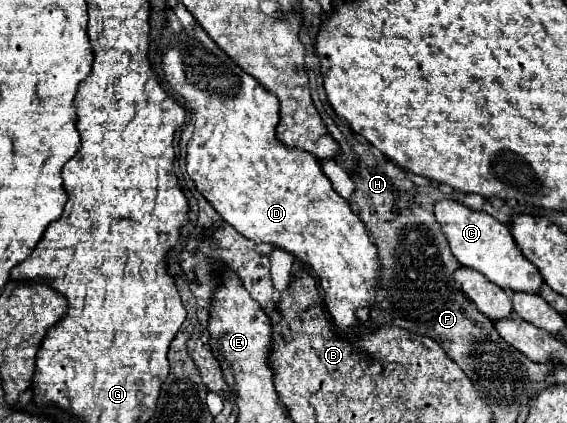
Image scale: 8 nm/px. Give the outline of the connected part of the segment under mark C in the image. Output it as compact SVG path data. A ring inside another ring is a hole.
M442 199L434 205L434 215L436 221L440 223L442 233L448 239L448 245L454 253L454 257L460 261L464 267L472 267L480 271L484 277L488 277L492 283L500 285L502 289L510 291L524 291L524 293L538 293L542 287L542 275L538 269L520 253L516 247L510 229L488 215L486 211L470 211L466 205L452 201L452 199Z

